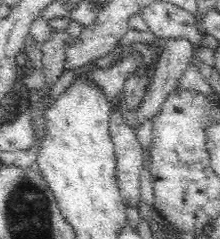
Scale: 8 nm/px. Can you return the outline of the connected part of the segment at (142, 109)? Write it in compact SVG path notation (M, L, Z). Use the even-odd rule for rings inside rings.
M188 37L166 40L164 49L151 70L152 83L147 86L142 104L138 106L136 112L124 114L124 121L128 125L136 129L160 112L166 98L178 88L177 82L193 59L196 46L197 44L190 41Z

